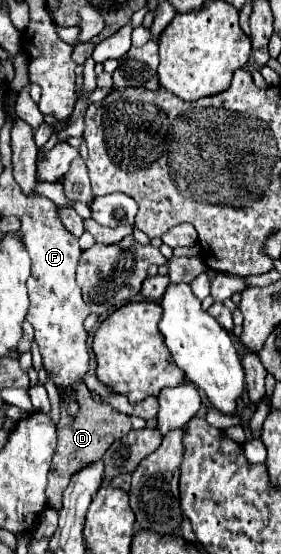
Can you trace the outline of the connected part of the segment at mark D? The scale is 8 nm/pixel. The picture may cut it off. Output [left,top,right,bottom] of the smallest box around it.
[46,382,132,510]

